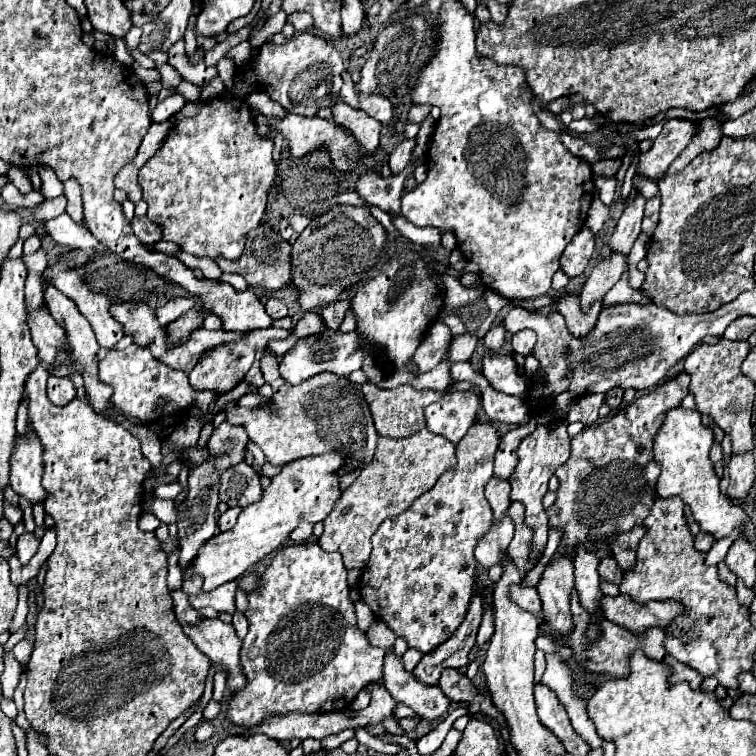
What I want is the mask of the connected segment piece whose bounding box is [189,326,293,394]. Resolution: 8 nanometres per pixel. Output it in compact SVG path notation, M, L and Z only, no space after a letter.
M267 328L267 330L251 330L245 334L243 340L235 342L235 344L223 344L219 348L213 348L211 352L207 352L197 366L193 368L191 376L191 384L195 384L195 388L215 388L215 392L223 394L227 390L231 390L235 386L235 376L239 376L239 380L243 380L243 376L247 374L247 370L251 368L253 360L255 360L255 352L259 348L265 348L269 340L287 340L293 332L291 330L283 330L283 328Z

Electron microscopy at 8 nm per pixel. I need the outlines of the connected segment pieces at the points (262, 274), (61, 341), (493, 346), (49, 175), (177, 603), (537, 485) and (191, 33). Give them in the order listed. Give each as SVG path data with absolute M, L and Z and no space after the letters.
M259 226L259 228L255 228L255 232L251 232L251 236L247 236L247 244L245 244L243 256L239 260L217 260L217 264L219 264L219 268L223 268L223 272L235 272L235 274L243 276L249 286L263 286L269 290L277 290L277 288L289 286L287 280L291 280L289 252L291 252L289 242L281 240L271 228Z
M47 308L35 310L29 314L27 324L31 328L31 338L33 344L39 352L39 358L43 362L53 362L57 350L65 350L65 332L63 328L59 328L59 324L51 318L51 314L47 312Z
M495 322L495 324L489 328L489 332L485 334L485 338L483 338L483 344L485 344L485 348L487 348L489 354L497 354L497 352L501 350L501 346L503 346L503 336L505 336L503 328L499 328L499 324Z
M39 166L39 176L41 176L41 194L45 198L57 198L63 194L63 182L57 180L53 168Z
M181 589L170 592L173 600L173 608L176 619L179 620L181 626L201 626L203 624L203 616L199 610L192 608L188 602L188 596Z
M563 418L563 420L557 420L553 426L551 424L545 424L545 426L537 426L533 434L529 434L527 438L523 438L517 454L519 454L519 464L515 468L515 472L511 474L509 478L509 484L511 484L511 500L519 500L523 502L525 506L525 524L531 526L535 530L533 534L533 544L531 544L531 556L537 558L537 554L545 548L547 544L547 514L545 514L545 508L541 506L541 498L545 496L547 492L547 482L549 478L555 474L555 470L565 464L569 460L569 436L567 436L567 426L569 422Z
M191 14L187 26L187 30L184 33L185 49L188 56L192 56L193 52L197 49L197 42L195 36L195 26L197 22L197 16Z

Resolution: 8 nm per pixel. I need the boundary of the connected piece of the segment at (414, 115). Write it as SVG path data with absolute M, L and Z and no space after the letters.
M415 104L411 110L409 110L409 122L415 122L415 124L421 124L425 120L425 116L431 112L431 106L423 106L423 104Z

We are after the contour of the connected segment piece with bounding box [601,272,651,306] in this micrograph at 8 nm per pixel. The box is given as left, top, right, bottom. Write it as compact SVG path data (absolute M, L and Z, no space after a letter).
M627 272L625 276L607 292L607 296L603 298L603 306L619 306L619 304L649 304L651 300L647 296L643 296L643 292L633 290L627 284Z

